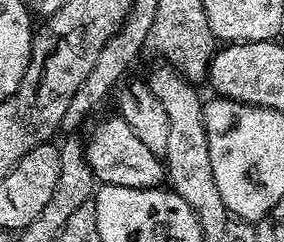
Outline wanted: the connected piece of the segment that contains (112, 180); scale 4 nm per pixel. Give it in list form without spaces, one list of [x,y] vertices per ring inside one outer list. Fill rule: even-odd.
[[[120,116],[105,118],[89,134],[89,142],[84,143],[85,159],[91,168],[94,179],[106,186],[122,186],[123,188],[143,188],[151,190],[160,187],[167,175],[162,159],[131,132],[131,124]]]

